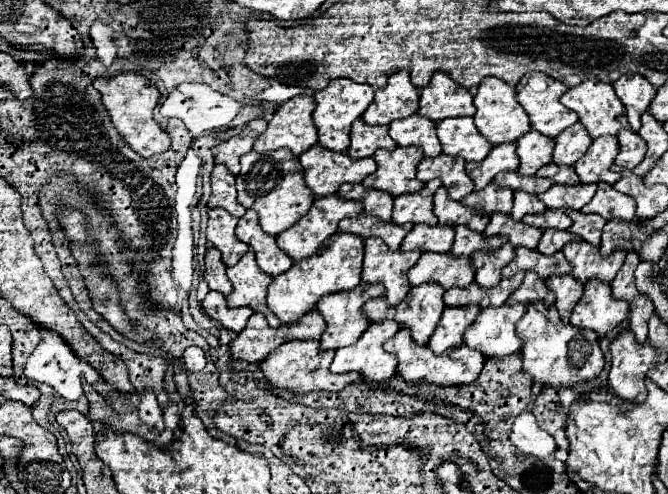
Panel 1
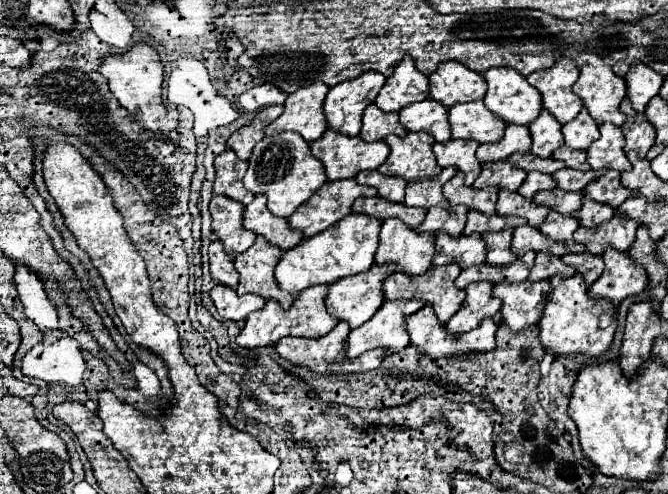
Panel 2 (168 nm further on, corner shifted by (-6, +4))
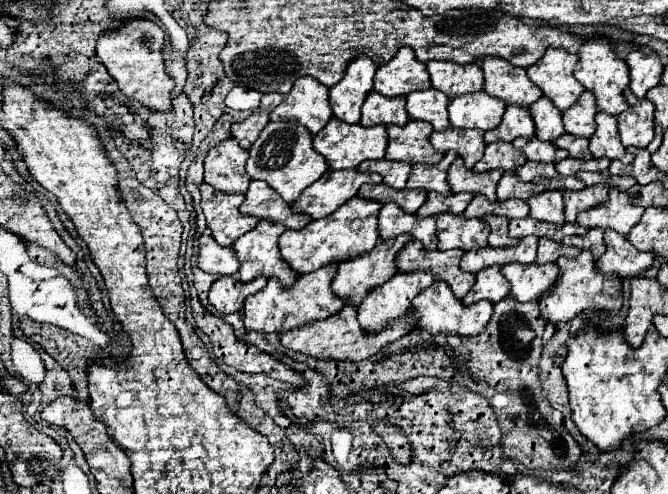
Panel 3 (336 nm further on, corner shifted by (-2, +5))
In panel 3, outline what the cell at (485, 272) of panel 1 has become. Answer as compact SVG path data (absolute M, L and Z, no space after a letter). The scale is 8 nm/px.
M490 214L484 218L488 224L490 224L490 236L488 236L488 242L490 246L512 246L516 244L518 240L516 238L510 238L508 236L508 218L506 216L496 216L496 214Z

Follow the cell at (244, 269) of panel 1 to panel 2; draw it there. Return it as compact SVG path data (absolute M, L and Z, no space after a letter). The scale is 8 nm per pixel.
M256 237L254 245L242 255L238 255L234 261L234 267L240 273L236 293L252 293L264 299L276 299L282 305L282 309L290 309L294 297L288 297L288 293L280 293L274 279L274 267L278 265L280 257L280 249L276 249L274 245L266 245L262 237Z

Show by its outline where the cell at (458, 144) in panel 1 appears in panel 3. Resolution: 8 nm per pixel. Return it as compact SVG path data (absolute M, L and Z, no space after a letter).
M472 92L452 98L448 112L450 112L450 124L454 128L480 128L490 130L496 128L504 116L506 104L504 100L496 100L494 96L488 96L488 92Z

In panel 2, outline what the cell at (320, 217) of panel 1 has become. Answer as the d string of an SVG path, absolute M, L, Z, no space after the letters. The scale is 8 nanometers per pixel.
M354 179L332 183L328 181L316 191L314 197L310 197L292 213L288 225L290 229L300 231L304 239L310 239L328 229L330 225L338 223L340 219L344 219L358 197L374 197L374 195L376 189L358 185L354 183Z

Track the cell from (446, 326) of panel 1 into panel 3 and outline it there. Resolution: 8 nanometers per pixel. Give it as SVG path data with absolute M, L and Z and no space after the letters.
M490 266L484 268L476 274L476 284L472 290L462 298L464 304L474 304L478 300L490 300L490 302L500 302L510 294L510 282L500 274L500 266Z

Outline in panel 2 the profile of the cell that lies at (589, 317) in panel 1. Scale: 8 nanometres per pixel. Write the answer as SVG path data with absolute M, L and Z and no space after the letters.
M608 249L602 259L604 271L590 287L590 299L606 299L618 307L624 299L640 295L648 287L644 269L640 269L640 265L632 265L632 261L628 261L628 253L616 253Z

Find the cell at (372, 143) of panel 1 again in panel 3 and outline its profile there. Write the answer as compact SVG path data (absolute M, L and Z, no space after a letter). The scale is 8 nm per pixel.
M372 90L362 106L362 122L364 126L376 124L398 124L404 126L408 122L406 98L388 98Z

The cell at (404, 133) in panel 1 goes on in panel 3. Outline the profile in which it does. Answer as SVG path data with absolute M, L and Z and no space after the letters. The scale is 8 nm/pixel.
M436 88L412 92L406 98L406 110L412 120L426 120L434 126L434 130L444 130L450 126L448 122L448 102L450 98Z

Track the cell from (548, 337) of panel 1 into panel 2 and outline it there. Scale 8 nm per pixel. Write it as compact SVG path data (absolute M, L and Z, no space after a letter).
M574 275L570 279L552 277L550 285L552 285L550 297L544 307L542 319L538 323L540 343L542 343L544 351L550 351L554 357L578 355L578 353L588 355L588 357L604 355L614 339L616 309L612 309L612 305L608 305L608 301L594 303L588 297L588 289L580 275Z

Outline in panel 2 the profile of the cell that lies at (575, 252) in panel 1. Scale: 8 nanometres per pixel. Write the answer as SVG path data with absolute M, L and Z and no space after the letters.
M614 215L612 221L608 221L608 225L600 225L600 229L578 227L574 233L574 241L584 243L588 253L592 255L602 255L608 247L626 253L634 243L636 229L638 229L636 221L620 219Z

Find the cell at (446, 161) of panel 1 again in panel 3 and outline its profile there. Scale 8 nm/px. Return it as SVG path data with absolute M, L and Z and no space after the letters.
M448 126L444 132L432 132L430 142L440 152L456 150L458 156L464 158L468 168L474 168L474 164L482 158L482 152L486 148L484 132L478 130L478 128L466 130L466 128Z

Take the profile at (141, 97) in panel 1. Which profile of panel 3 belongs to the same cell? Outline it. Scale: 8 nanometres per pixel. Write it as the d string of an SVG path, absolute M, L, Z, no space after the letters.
M128 18L126 26L116 30L104 30L96 42L96 56L106 66L108 74L118 82L118 88L130 96L140 100L150 110L170 110L170 92L174 88L172 78L166 72L166 58L162 54L166 44L166 34L152 20L144 18Z

